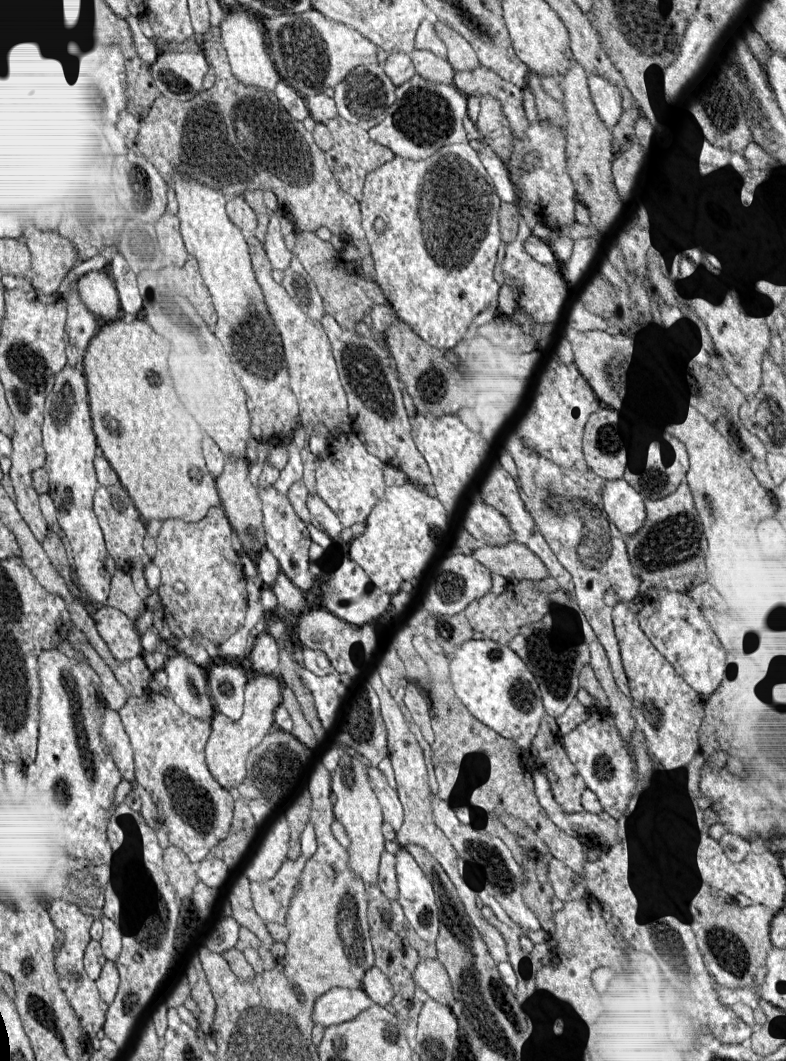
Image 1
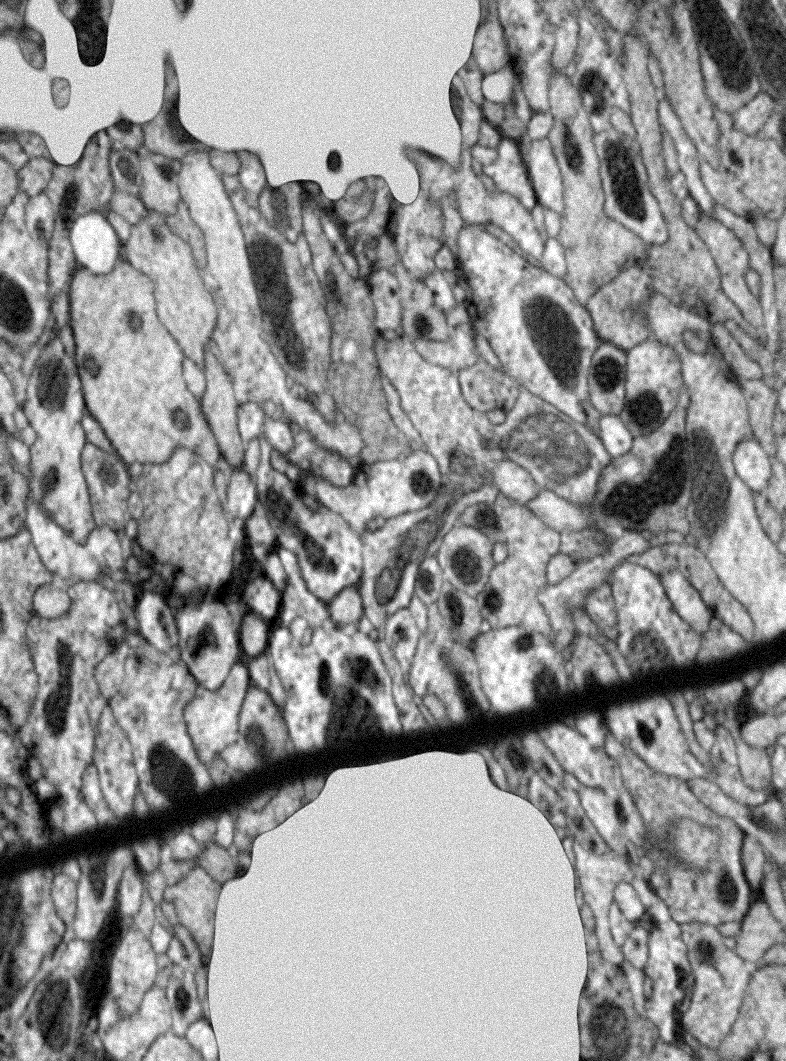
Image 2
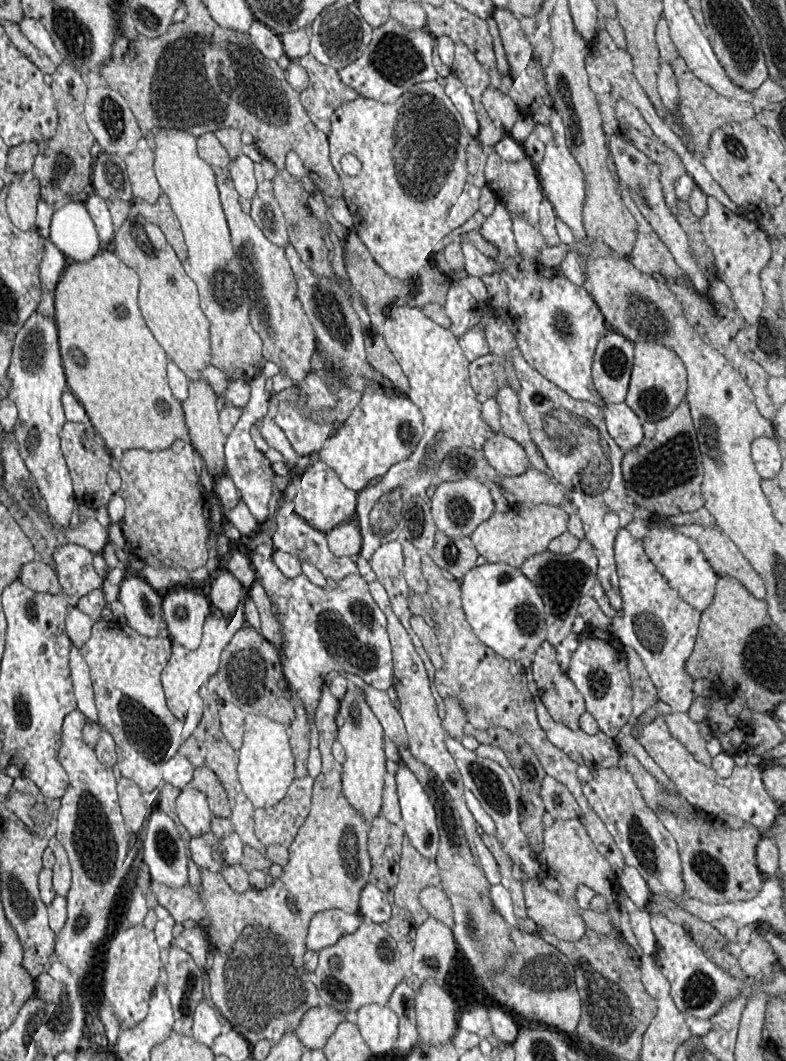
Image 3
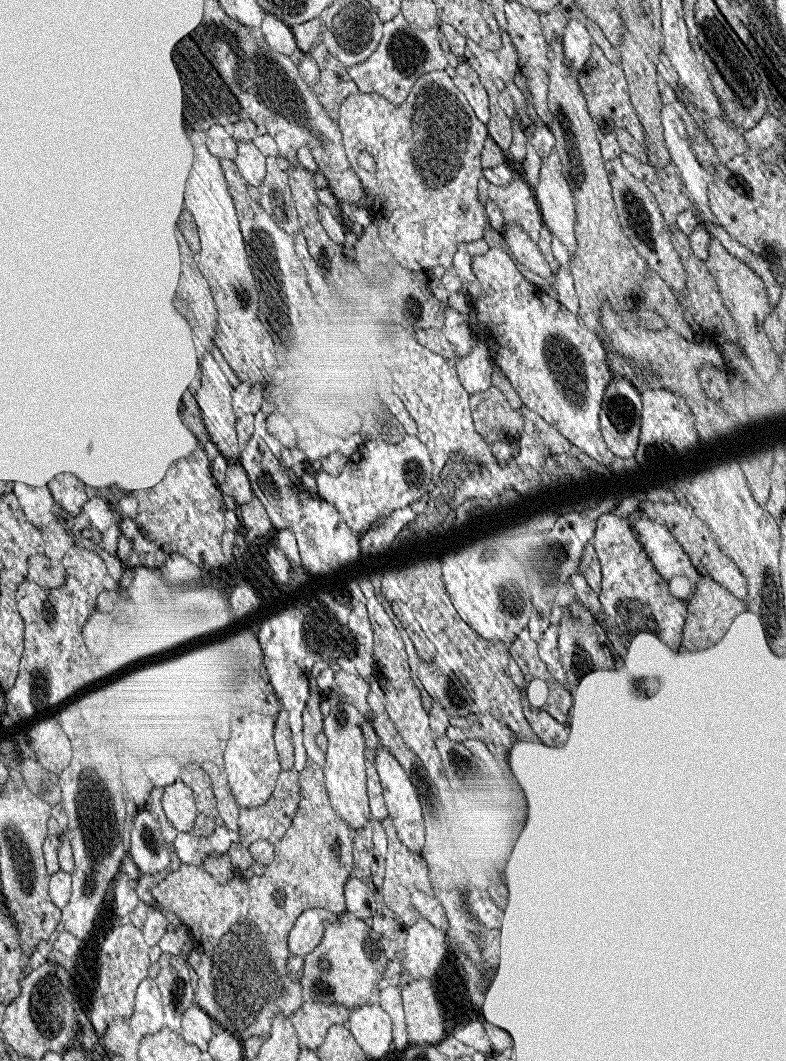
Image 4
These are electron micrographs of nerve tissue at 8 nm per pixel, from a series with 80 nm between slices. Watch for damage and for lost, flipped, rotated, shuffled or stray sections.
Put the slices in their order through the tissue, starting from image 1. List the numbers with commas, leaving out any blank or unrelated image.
1, 3, 4, 2

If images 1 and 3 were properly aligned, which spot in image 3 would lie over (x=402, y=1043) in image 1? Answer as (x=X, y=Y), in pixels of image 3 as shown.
(x=399, y=964)

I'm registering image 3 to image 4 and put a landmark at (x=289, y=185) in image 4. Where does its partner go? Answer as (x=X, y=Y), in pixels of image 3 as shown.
(x=277, y=191)

